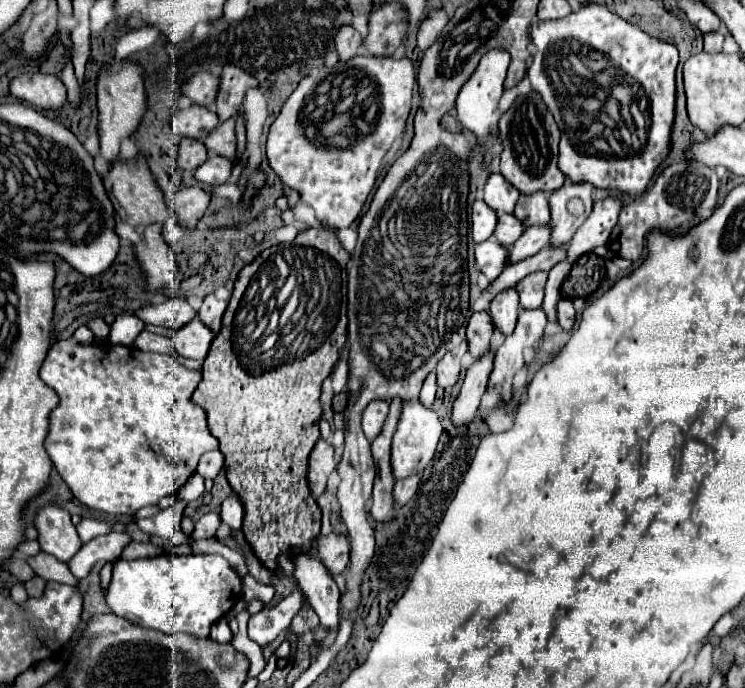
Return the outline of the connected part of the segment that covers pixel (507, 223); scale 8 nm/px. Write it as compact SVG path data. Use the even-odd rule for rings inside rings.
M499 214L499 222L497 222L493 238L501 242L503 246L511 246L513 242L519 240L523 232L525 232L525 226L513 214Z

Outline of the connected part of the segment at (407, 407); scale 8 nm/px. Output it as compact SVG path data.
M403 402L401 416L397 422L397 432L393 436L393 446L391 446L391 466L397 480L407 478L411 474L421 474L427 468L427 464L435 456L441 432L443 432L441 422L431 408L425 408L421 402Z

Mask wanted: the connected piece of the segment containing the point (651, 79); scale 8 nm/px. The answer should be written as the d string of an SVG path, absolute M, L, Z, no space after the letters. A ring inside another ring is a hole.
M585 4L579 12L573 12L561 20L547 20L537 22L531 28L531 42L535 44L537 52L533 56L533 64L529 66L529 80L531 86L543 96L545 104L549 106L551 114L555 116L559 128L561 128L561 144L559 144L559 170L571 180L571 182L589 182L595 188L607 188L607 190L619 190L625 194L643 194L647 184L651 182L657 166L665 160L669 154L671 144L671 126L675 118L675 68L679 62L679 52L673 44L661 42L657 38L649 38L643 30L637 26L625 22L617 14L611 14L605 4ZM587 52L603 52L613 66L617 66L625 76L637 80L641 84L645 96L649 98L649 118L647 118L647 130L645 132L631 132L631 134L615 134L611 126L605 126L597 116L593 118L591 112L583 106L583 86L585 78L571 72L571 56L587 56Z

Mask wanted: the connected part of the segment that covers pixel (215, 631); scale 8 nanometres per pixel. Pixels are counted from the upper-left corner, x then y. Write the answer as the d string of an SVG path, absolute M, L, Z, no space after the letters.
M221 618L213 628L211 628L211 640L219 644L227 644L233 640L233 632L229 630L229 624L225 618Z

